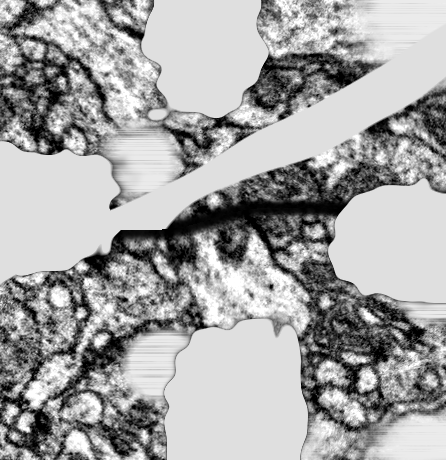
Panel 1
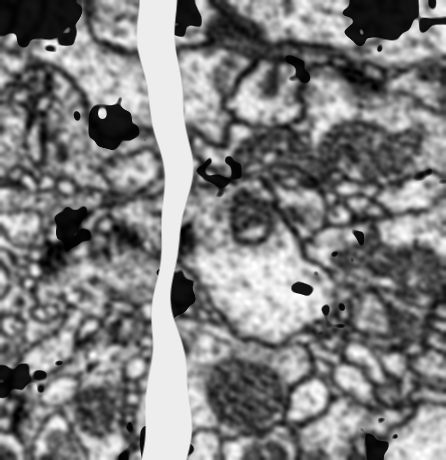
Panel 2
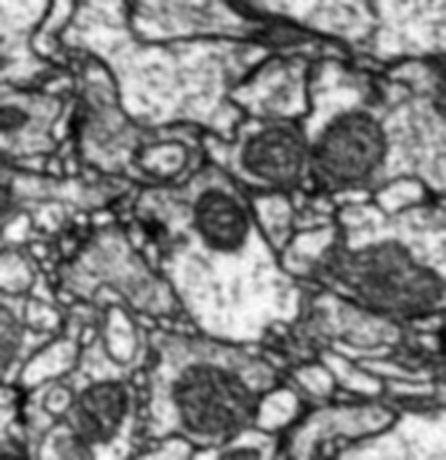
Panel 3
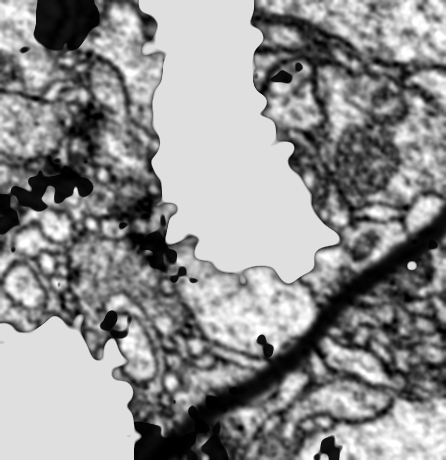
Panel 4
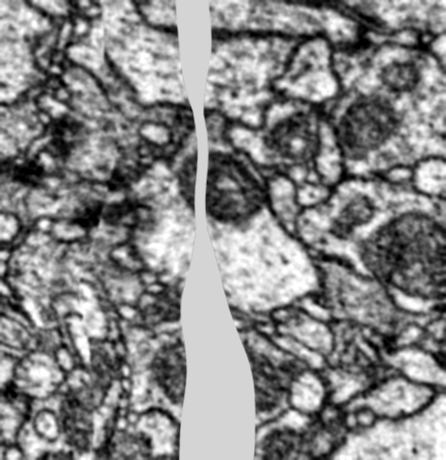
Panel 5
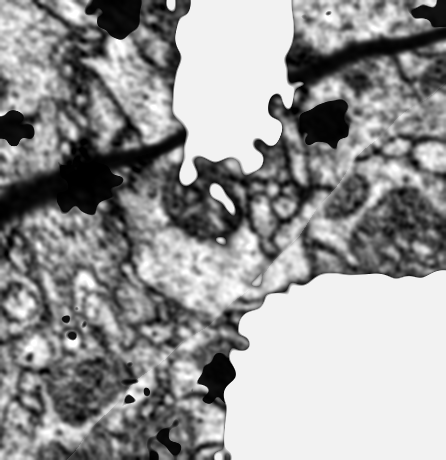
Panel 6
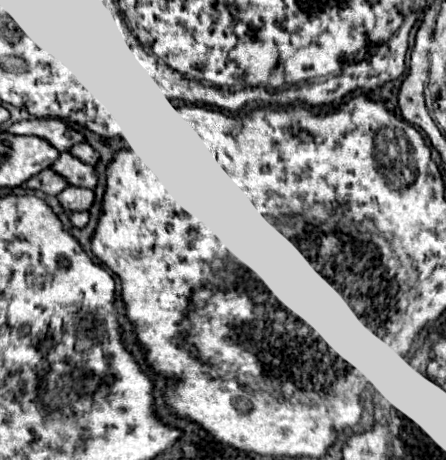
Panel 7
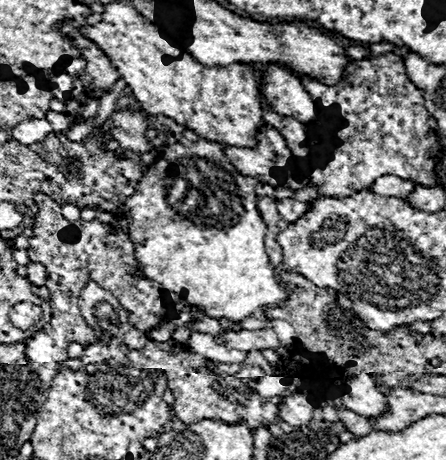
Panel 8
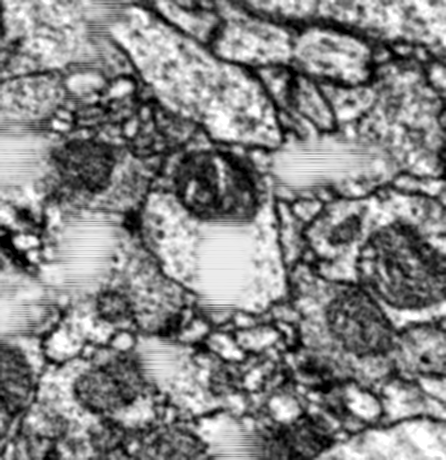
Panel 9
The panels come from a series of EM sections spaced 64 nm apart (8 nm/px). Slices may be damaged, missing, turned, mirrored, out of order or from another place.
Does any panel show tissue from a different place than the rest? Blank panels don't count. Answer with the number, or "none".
7

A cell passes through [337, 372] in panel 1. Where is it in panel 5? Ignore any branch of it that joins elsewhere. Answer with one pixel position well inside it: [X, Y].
[415, 363]

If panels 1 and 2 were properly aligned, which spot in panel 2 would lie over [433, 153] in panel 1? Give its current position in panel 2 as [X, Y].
[422, 109]

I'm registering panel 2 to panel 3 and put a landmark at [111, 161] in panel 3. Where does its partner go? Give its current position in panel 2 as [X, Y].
[85, 170]

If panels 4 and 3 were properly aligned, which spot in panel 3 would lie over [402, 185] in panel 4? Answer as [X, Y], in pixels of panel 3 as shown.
[386, 167]

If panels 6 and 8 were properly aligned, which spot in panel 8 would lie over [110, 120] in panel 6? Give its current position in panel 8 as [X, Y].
[102, 83]

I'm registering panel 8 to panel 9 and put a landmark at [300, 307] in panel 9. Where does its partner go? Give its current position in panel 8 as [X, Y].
[286, 307]

